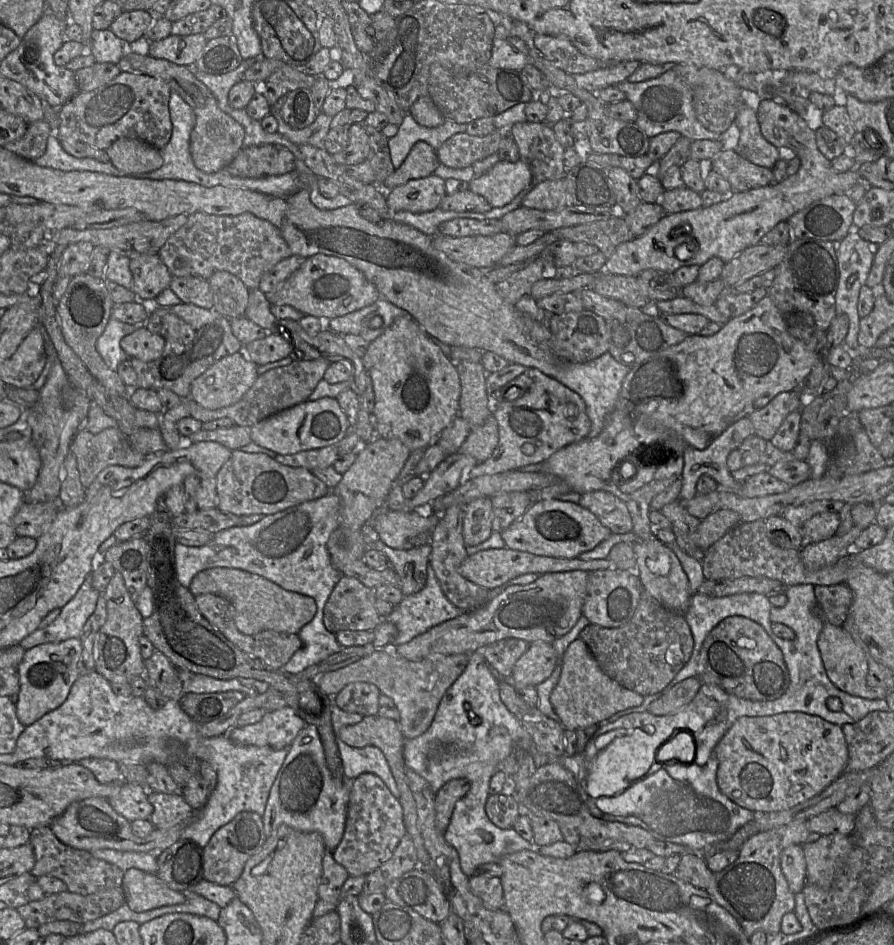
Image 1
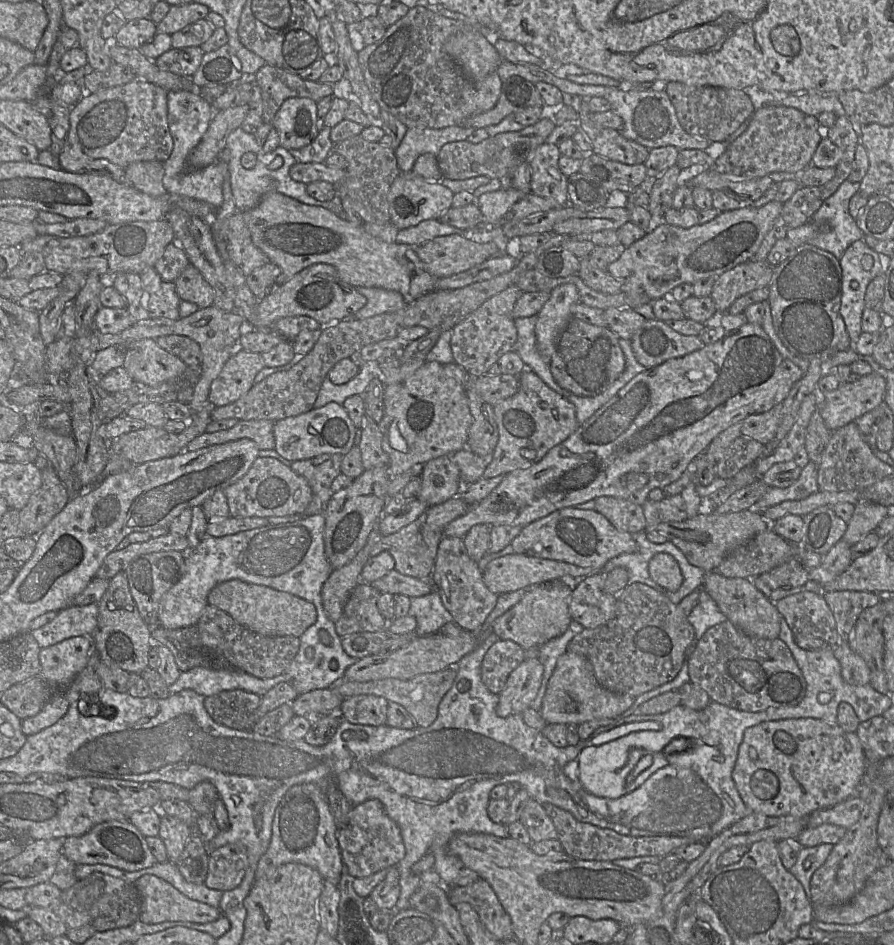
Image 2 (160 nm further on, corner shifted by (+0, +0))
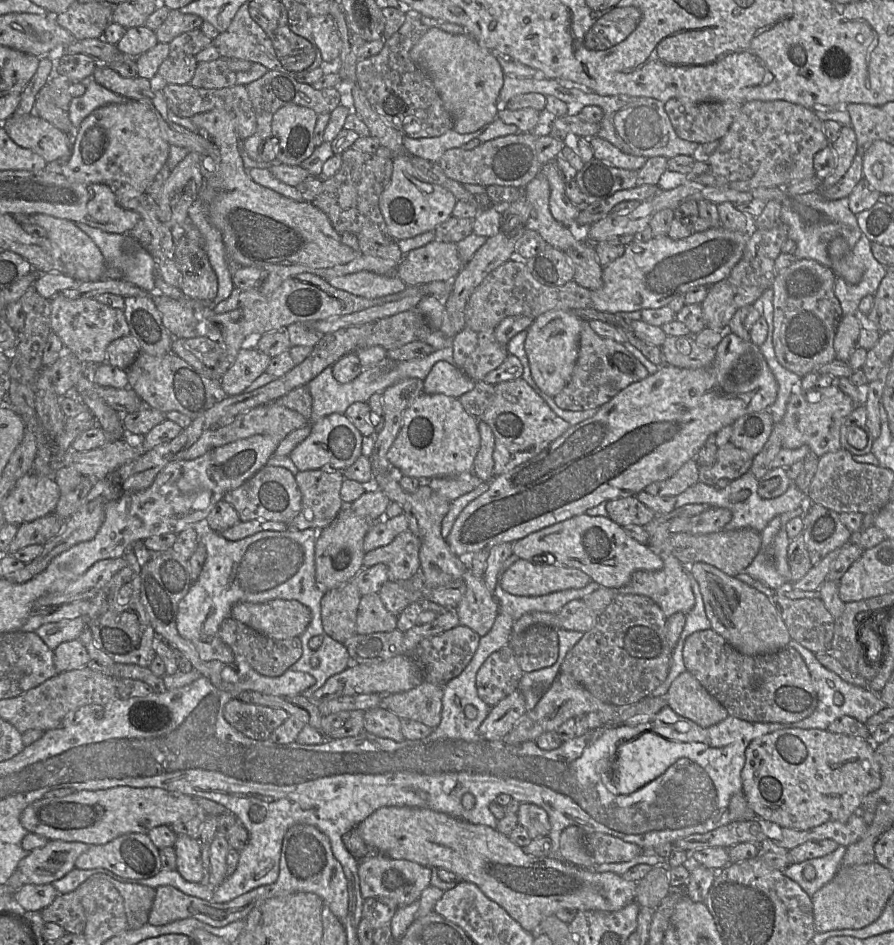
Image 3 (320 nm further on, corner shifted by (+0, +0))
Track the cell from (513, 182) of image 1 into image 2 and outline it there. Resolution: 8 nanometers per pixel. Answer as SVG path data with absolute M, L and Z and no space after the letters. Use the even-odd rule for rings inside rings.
M515 188L499 189L474 197L473 204L476 205L484 216L484 222L494 224L499 222L508 210L519 201L524 194Z

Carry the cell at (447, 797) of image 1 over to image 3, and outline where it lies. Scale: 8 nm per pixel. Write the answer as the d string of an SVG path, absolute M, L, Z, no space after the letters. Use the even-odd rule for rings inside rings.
M371 853L368 857L359 861L360 892L364 899L371 897L386 897L393 900L397 907L407 906L420 898L421 892L430 885L431 869L418 863L392 859L379 853Z

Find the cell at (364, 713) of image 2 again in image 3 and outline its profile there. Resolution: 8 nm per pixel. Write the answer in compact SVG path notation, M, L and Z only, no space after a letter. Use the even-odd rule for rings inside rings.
M380 706L365 711L364 730L396 742L402 742L405 739L401 732L401 718Z

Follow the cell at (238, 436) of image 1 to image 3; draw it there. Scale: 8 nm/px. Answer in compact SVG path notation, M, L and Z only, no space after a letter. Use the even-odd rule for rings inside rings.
M274 402L260 405L235 416L234 421L216 430L206 430L182 455L182 460L196 459L206 452L253 435L268 435L280 441L274 456L289 456L291 451L311 433L309 421L300 413Z

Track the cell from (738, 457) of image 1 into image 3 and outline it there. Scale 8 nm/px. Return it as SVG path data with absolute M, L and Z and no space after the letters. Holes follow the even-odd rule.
M728 442L718 447L716 460L710 466L699 466L699 482L715 486L720 479L733 481L750 470L754 456Z

